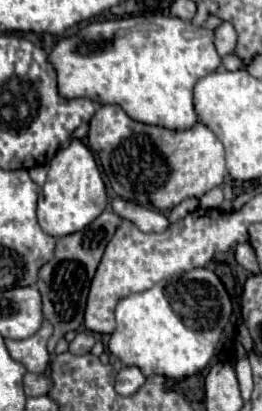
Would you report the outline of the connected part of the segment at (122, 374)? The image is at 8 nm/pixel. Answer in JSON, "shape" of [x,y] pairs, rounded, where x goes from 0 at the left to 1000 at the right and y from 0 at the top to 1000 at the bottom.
{"shape":[[[469,893],[447,908],[447,927],[439,927],[439,951],[454,961],[508,961],[538,937],[553,932],[546,908],[531,903],[531,893]]]}

